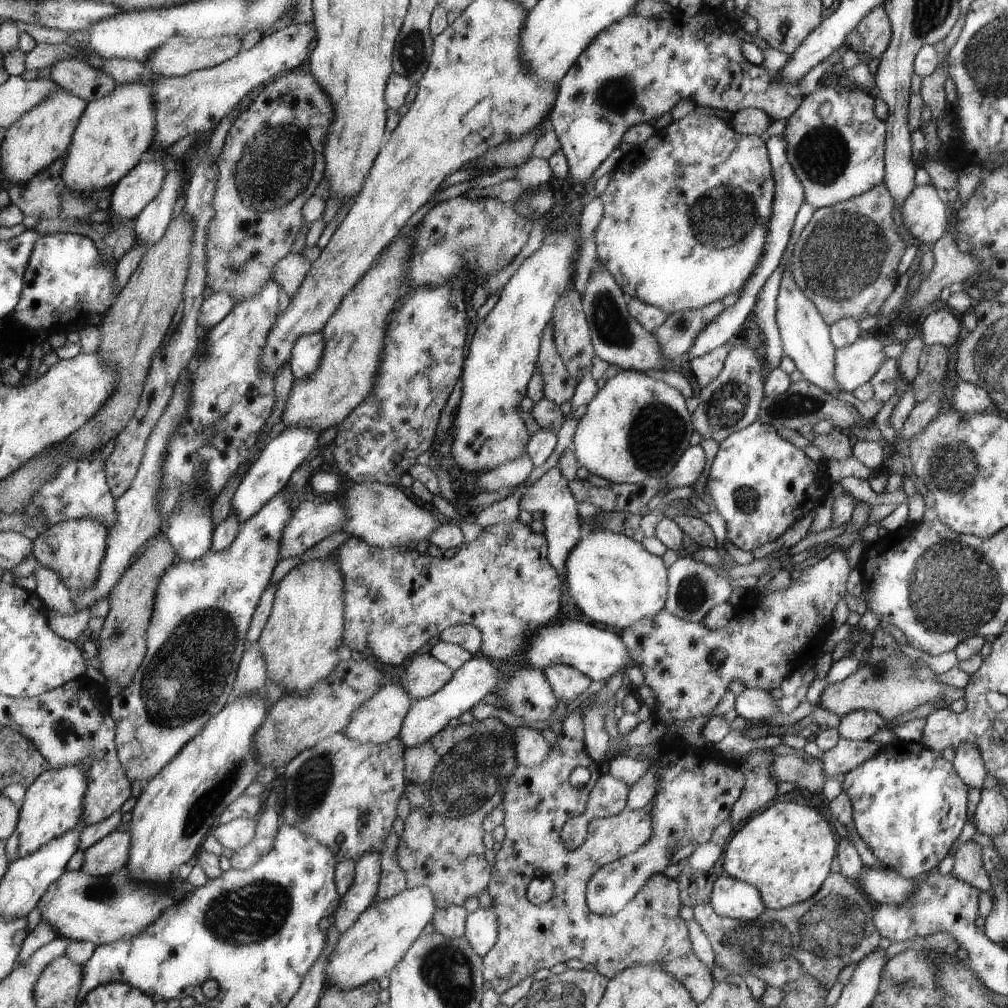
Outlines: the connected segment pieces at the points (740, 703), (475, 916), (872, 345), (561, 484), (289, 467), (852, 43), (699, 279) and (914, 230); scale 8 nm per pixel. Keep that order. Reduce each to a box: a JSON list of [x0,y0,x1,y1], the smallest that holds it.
[[734,688,777,722],[463,905,500,958],[834,337,887,392],[520,465,580,574],[231,428,319,524],[845,5,891,58],[594,113,776,314],[899,185,948,245]]

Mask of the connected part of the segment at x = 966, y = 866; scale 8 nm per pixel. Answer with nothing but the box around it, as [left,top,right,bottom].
[951,840,992,898]

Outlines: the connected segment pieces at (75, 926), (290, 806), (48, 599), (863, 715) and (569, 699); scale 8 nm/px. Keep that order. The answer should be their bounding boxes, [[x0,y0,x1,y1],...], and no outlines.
[[37,864,196,946],[281,732,408,864],[33,566,76,616],[837,710,888,741],[543,664,591,706]]

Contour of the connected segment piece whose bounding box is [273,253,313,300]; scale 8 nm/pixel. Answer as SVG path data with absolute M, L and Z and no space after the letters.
M290 253L290 256L286 256L285 259L282 259L277 264L277 272L273 276L273 279L278 284L281 284L282 288L286 289L290 300L298 292L298 288L300 288L302 282L306 280L306 276L308 276L308 272L312 268L312 263L310 259L307 259L302 254Z

